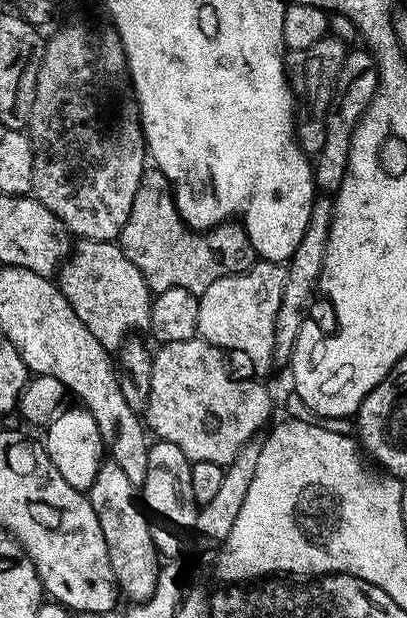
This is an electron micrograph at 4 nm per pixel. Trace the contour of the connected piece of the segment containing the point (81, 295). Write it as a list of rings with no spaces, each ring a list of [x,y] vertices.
[[[79,239],[58,269],[56,283],[64,298],[75,310],[77,317],[104,349],[117,350],[126,343],[131,334],[149,329],[152,293],[146,284],[146,275],[139,270],[133,260],[128,259],[125,250],[113,240]]]

